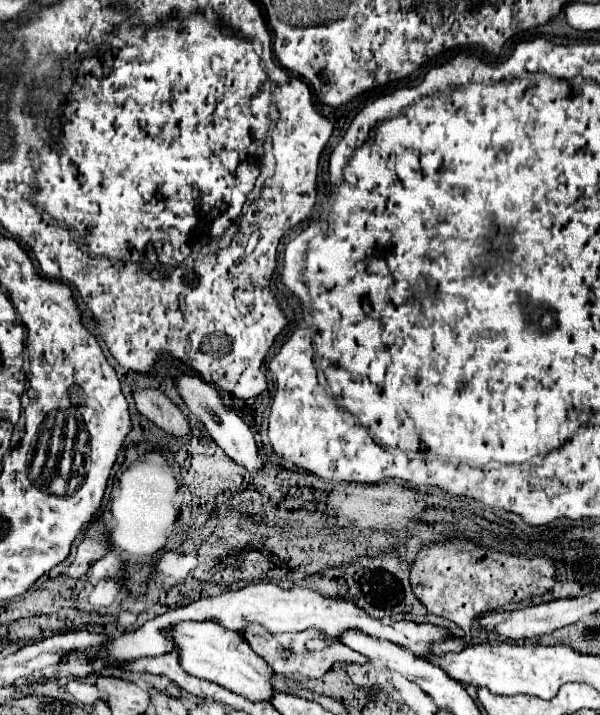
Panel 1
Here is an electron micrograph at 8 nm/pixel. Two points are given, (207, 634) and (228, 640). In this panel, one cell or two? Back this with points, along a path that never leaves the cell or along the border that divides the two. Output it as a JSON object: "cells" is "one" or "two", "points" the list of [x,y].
{"cells":"one","points":[[218,640]]}

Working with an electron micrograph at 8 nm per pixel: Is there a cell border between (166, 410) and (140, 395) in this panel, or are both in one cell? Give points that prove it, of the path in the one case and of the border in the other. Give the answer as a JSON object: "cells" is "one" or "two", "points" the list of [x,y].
{"cells":"one","points":[[153,396]]}

